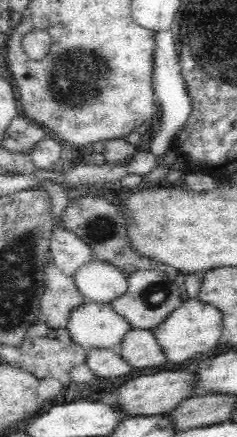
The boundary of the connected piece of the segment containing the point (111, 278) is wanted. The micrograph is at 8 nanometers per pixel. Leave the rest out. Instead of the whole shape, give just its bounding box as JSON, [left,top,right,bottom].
[73,258,128,304]

